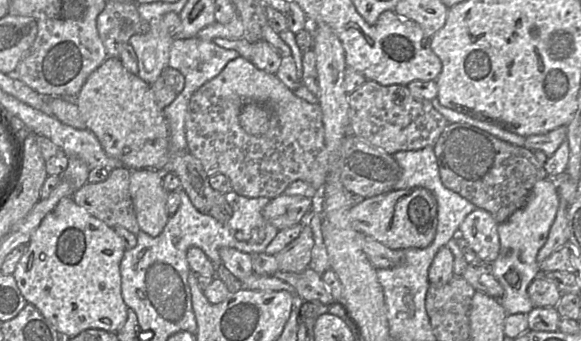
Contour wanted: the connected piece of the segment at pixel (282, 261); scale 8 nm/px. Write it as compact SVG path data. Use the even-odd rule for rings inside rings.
M305 226L300 235L275 255L279 271L300 273L309 267L314 246L312 231Z

